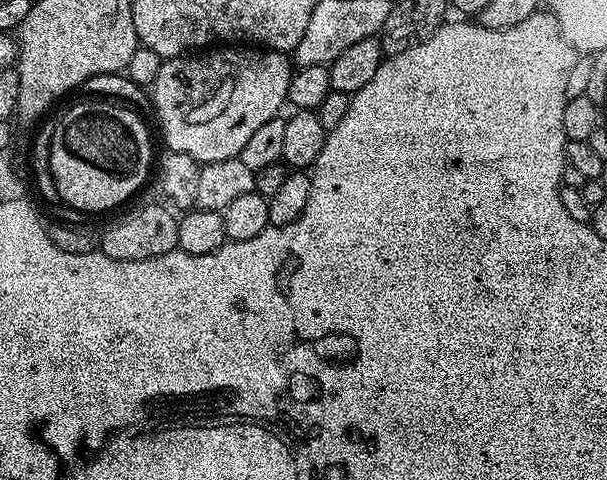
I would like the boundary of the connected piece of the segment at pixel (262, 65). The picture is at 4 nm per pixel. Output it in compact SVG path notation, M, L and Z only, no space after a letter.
M225 45L222 46L222 48L222 51L205 49L200 53L186 53L184 55L178 55L175 59L164 60L159 69L159 77L155 77L151 88L151 102L155 108L155 119L156 122L161 122L161 131L165 134L166 144L164 146L171 151L187 153L187 157L191 157L202 165L214 163L215 161L227 161L228 159L238 158L243 149L243 145L247 145L247 140L251 137L251 133L255 133L255 129L259 129L259 125L267 125L267 121L278 118L278 116L282 114L281 106L286 106L289 98L291 59L288 54L268 49L238 49L233 45Z

